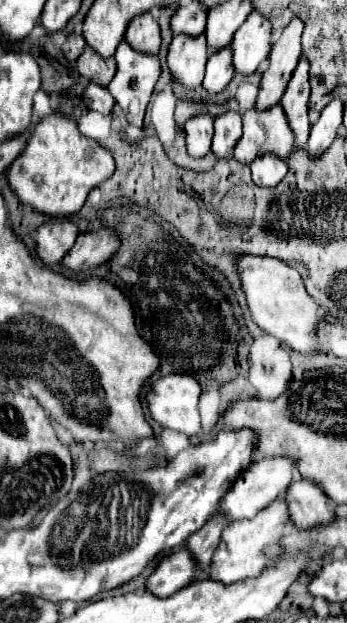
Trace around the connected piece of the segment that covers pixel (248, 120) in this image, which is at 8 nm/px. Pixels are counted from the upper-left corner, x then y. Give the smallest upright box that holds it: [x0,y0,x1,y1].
[235,105,293,163]

